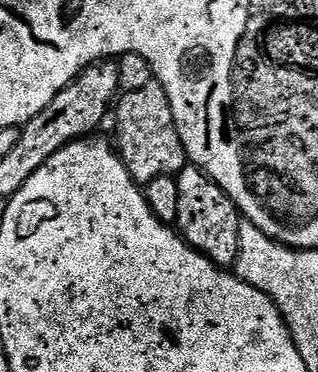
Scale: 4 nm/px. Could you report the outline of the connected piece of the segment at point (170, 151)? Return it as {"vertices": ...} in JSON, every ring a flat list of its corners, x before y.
{"vertices":[[154,81,143,89,124,92,116,100,115,119,116,115,117,139,115,138,115,147,137,184,144,185,155,181,155,177,163,177,164,175,175,177,185,168,187,156,183,149,183,141,179,137,179,129,175,129,175,117,171,113,171,101,167,101,167,93,161,83]]}

